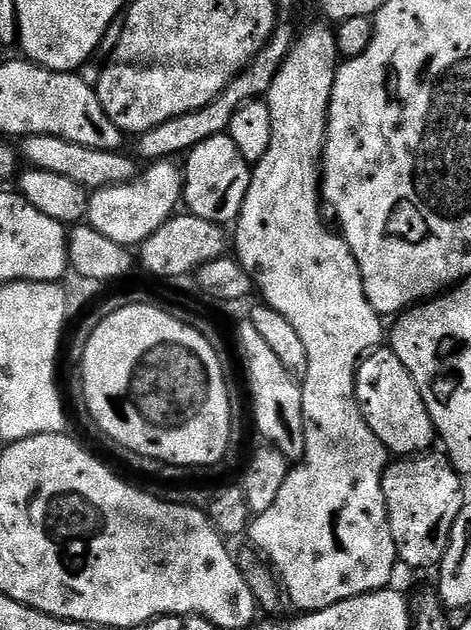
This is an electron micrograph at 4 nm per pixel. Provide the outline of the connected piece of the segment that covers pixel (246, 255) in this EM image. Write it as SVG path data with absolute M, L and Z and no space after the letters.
M329 25L310 26L295 37L284 64L272 80L265 101L272 115L272 144L262 159L253 163L248 196L232 230L232 250L238 262L252 276L254 289L265 305L272 307L292 328L296 328L308 351L308 372L301 379L304 412L304 456L297 459L268 512L257 515L248 527L249 545L272 567L281 589L290 597L295 611L329 608L339 600L384 590L391 585L394 566L399 565L396 544L388 524L382 474L388 465L388 451L368 428L356 400L358 364L372 350L383 345L383 319L368 304L360 268L341 233L326 227L322 219L320 163L326 143L326 125L332 100L332 84L340 65L336 36Z

